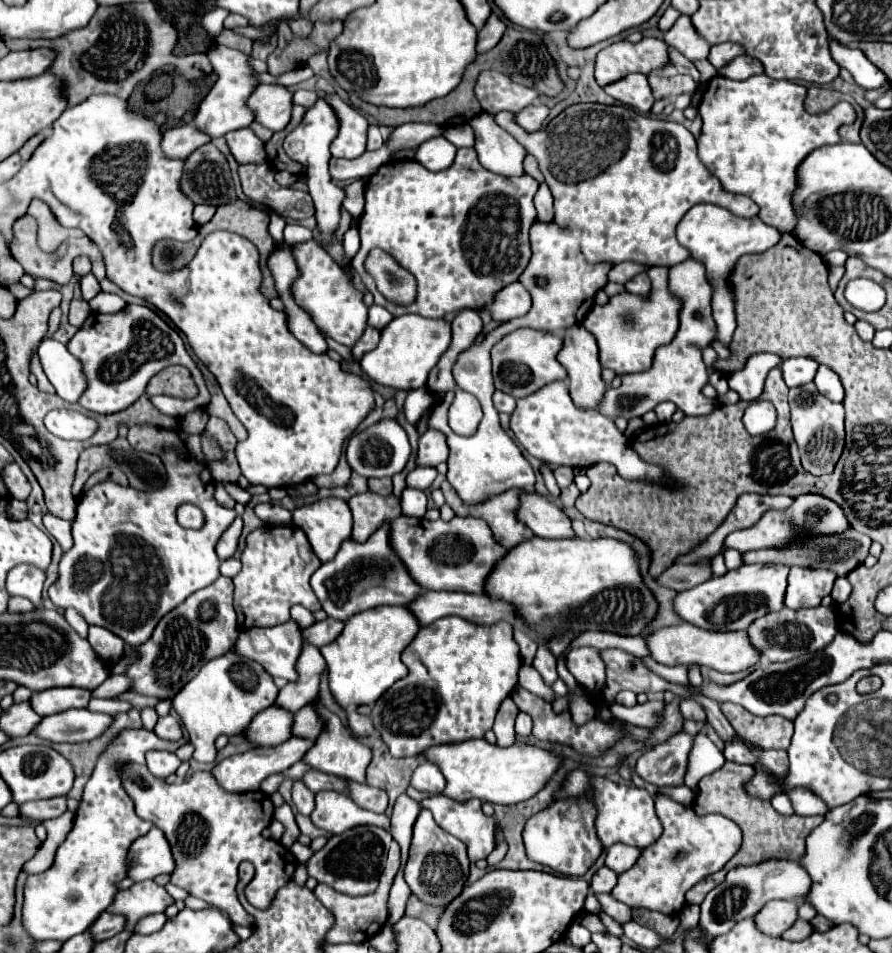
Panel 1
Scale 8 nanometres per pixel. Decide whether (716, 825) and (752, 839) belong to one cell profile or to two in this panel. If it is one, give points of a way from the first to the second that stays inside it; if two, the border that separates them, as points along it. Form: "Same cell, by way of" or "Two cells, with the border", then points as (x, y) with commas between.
Two cells, with the border (703, 879), (707, 875), (720, 871), (737, 854), (742, 845), (742, 831), (739, 825), (724, 815), (704, 814), (700, 816), (693, 811), (691, 806)

